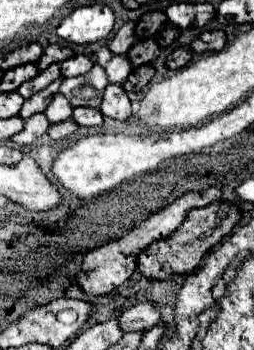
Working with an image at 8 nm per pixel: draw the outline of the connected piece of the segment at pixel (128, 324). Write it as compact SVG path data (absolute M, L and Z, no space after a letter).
M139 303L119 315L121 331L147 331L149 327L157 325L159 321L159 311L153 307L153 303Z

